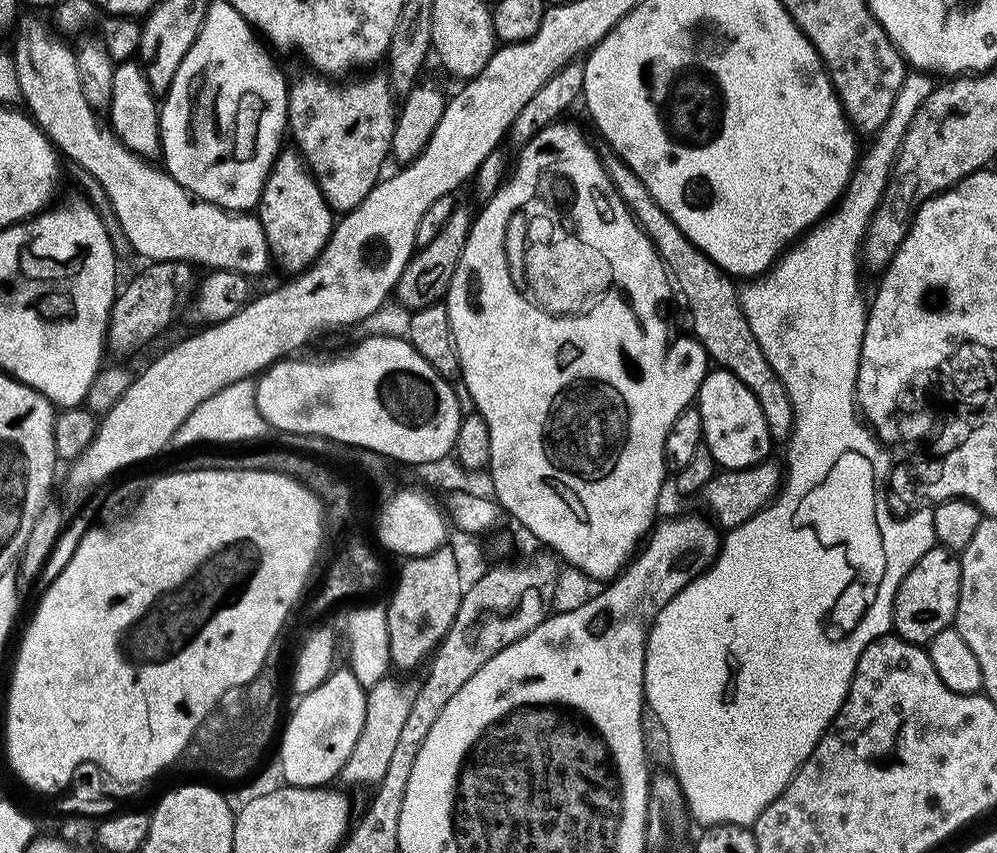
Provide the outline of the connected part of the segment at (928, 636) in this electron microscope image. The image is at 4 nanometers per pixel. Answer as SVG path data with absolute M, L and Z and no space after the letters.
M934 546L922 554L915 564L902 578L896 591L892 607L892 626L895 635L906 642L927 646L942 630L953 627L956 623L958 598L962 586L962 566L960 557L951 548Z

